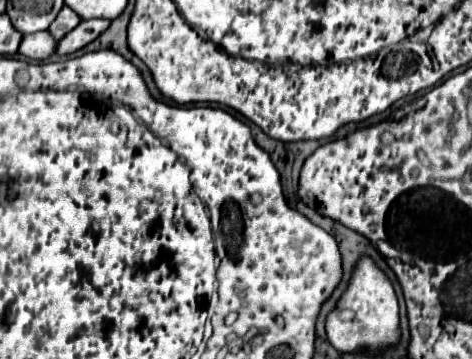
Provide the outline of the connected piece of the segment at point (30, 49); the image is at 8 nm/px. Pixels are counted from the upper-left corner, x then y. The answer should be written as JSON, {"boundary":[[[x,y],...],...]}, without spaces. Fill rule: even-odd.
{"boundary":[[[47,30],[37,34],[27,34],[19,48],[19,54],[31,60],[47,60],[55,52],[57,52],[57,40]]]}

